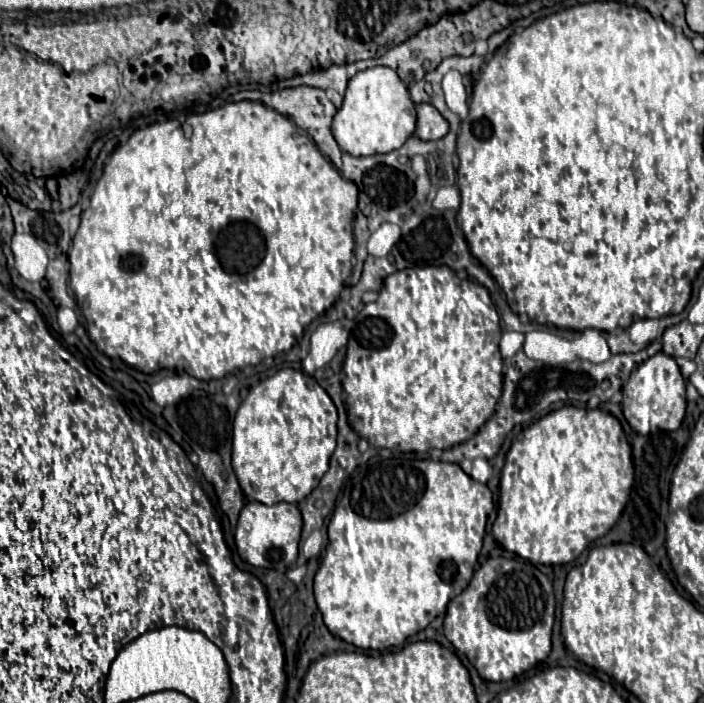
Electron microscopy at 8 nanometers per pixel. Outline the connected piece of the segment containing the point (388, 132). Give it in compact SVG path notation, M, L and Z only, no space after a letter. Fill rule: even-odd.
M373 66L349 80L343 106L337 110L331 130L341 150L351 156L387 154L403 146L405 140L413 134L415 104L395 70L387 66Z

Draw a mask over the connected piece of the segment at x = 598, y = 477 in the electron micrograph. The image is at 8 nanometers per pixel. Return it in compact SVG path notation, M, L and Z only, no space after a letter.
M563 406L513 440L501 472L493 538L531 562L573 562L593 540L611 530L629 500L631 486L631 446L619 420L599 408Z

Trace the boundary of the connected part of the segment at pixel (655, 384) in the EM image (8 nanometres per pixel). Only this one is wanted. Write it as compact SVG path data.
M659 352L637 366L631 378L623 384L623 414L633 430L639 434L651 434L655 430L677 430L686 412L686 380L681 376L677 362Z

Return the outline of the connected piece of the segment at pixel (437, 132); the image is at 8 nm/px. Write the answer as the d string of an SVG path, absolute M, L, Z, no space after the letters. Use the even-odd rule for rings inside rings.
M417 104L417 130L421 140L439 140L449 132L447 120L431 104Z

